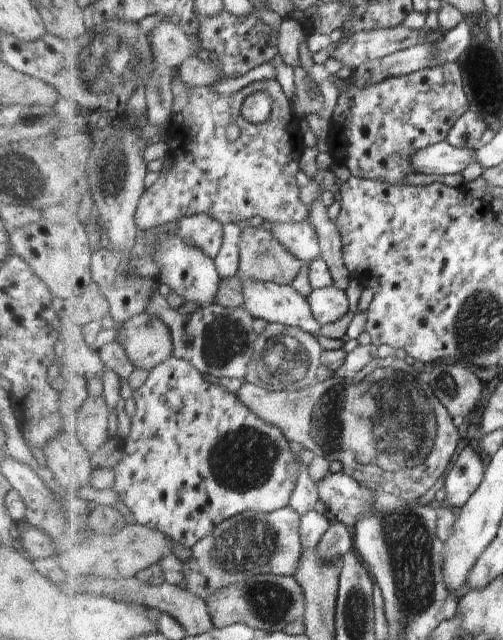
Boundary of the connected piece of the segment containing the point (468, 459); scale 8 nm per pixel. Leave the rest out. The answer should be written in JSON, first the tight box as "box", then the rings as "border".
{"box":[447,448,486,511],"border":[[[465,448],[448,472],[447,502],[454,511],[462,510],[481,488],[486,475],[486,464],[480,454]]]}

